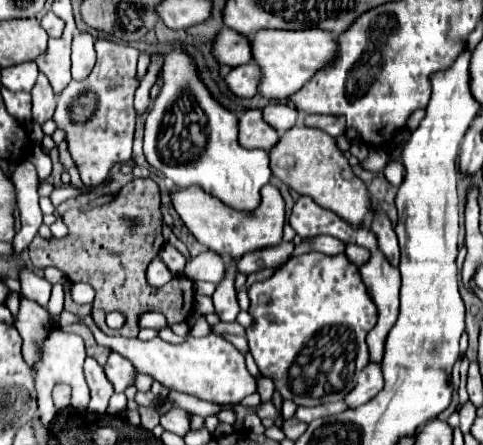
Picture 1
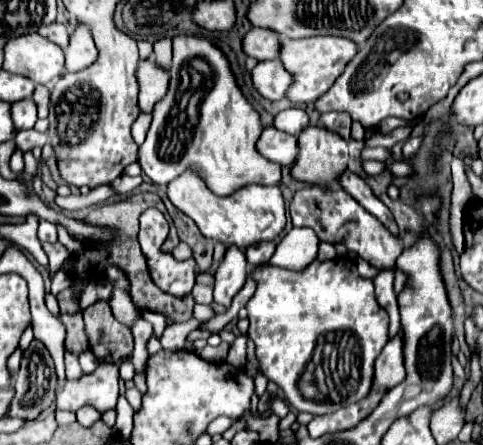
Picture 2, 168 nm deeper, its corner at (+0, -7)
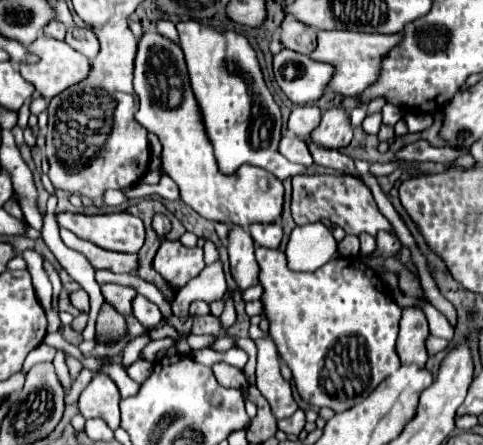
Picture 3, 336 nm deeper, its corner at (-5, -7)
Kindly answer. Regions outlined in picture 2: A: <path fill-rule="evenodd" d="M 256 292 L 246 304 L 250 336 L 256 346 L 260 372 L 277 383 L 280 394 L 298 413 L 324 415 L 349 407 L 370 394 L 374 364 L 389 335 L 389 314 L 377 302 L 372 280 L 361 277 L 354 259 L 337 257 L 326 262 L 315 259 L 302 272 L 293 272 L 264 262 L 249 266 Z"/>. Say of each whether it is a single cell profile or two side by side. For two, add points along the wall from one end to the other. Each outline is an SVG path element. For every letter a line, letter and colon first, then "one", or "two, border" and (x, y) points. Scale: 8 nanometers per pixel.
A: one

